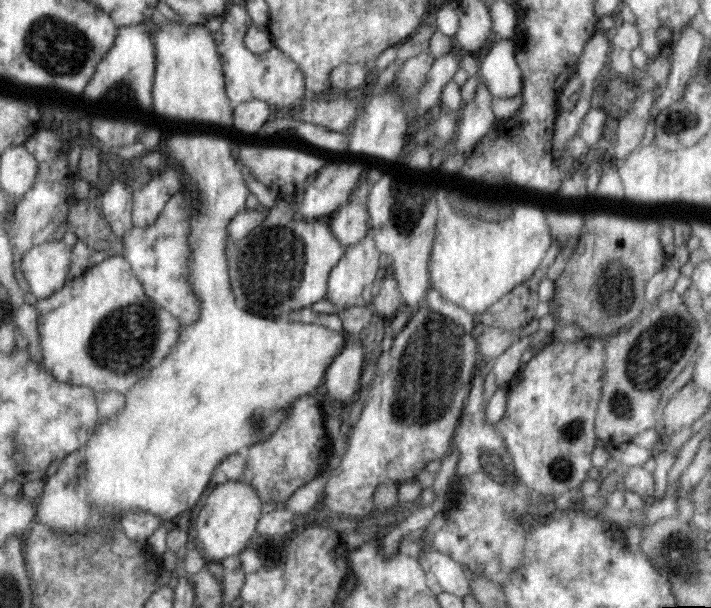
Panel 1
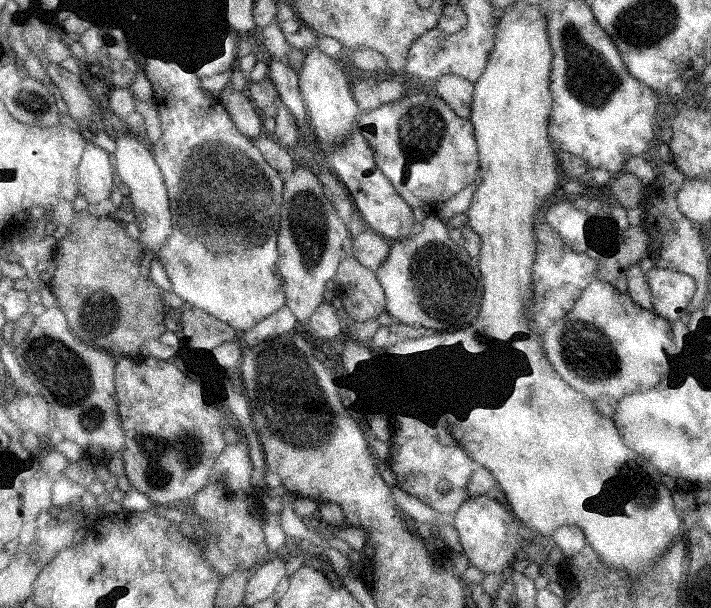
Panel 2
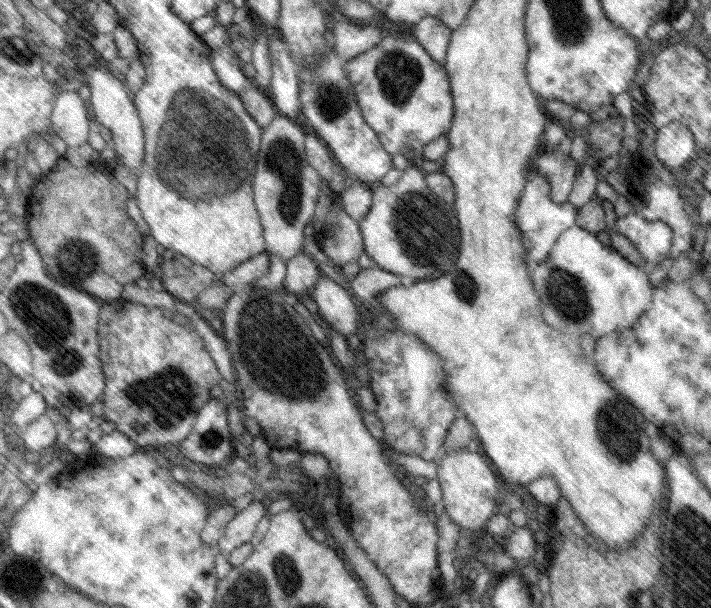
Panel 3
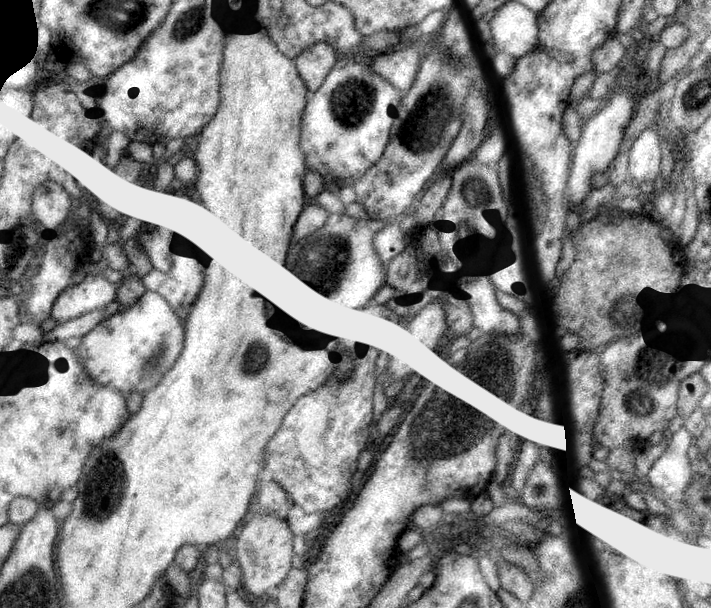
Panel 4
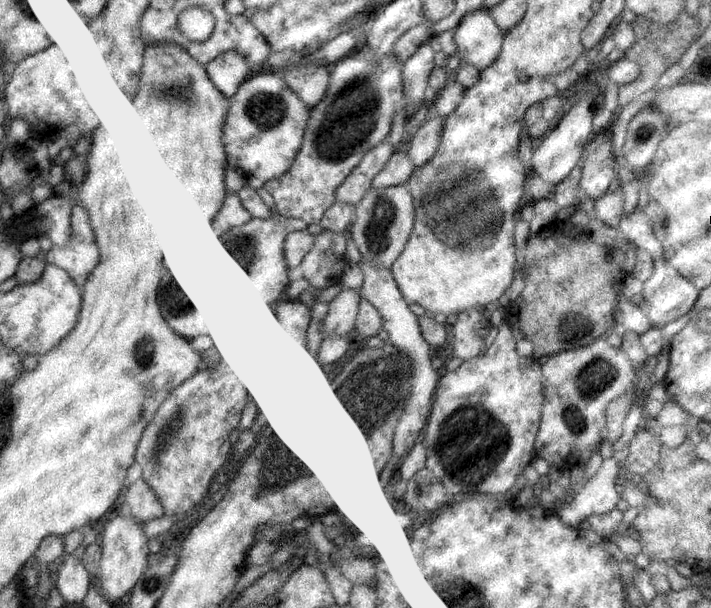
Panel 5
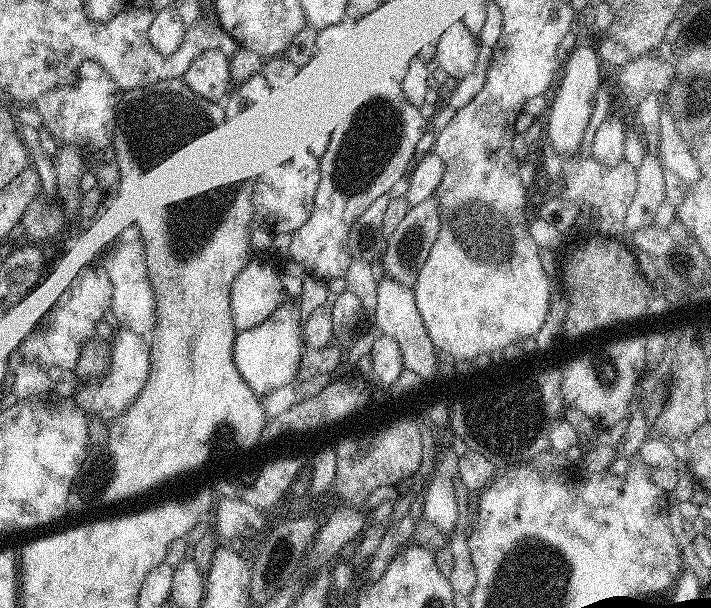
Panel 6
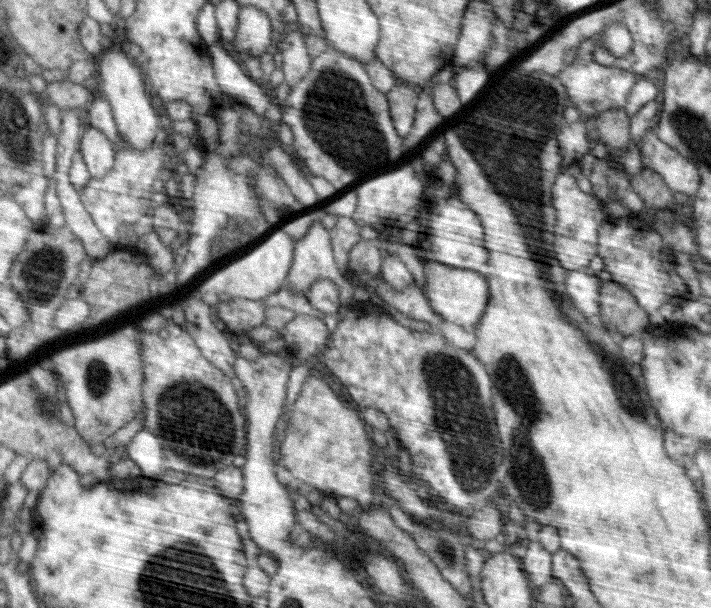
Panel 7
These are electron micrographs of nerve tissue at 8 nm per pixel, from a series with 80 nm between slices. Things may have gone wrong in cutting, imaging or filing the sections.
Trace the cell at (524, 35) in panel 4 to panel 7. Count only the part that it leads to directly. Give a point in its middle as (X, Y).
(255, 33)

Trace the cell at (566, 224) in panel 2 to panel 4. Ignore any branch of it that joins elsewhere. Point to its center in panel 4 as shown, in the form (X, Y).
(155, 236)

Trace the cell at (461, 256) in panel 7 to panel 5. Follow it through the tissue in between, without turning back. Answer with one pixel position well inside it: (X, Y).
(233, 214)

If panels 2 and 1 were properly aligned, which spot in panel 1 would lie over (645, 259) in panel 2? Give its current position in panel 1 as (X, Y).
(69, 234)

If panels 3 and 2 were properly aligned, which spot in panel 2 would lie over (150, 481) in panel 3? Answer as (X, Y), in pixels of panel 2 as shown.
(173, 535)

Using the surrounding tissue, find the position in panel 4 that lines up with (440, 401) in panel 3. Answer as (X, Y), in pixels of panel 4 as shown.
(292, 459)

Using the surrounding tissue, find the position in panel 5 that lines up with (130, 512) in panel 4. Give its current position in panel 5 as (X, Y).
(8, 485)

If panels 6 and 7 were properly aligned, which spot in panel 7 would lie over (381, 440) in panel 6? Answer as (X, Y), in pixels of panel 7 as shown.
(325, 452)

